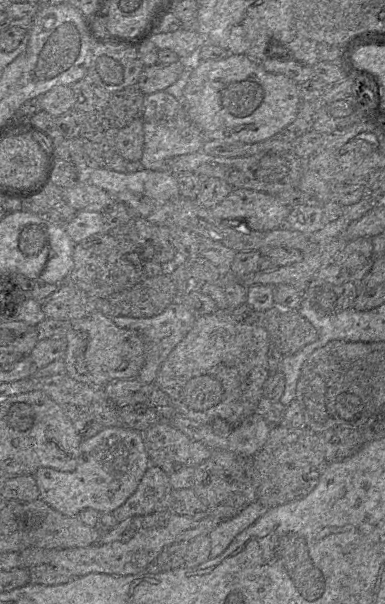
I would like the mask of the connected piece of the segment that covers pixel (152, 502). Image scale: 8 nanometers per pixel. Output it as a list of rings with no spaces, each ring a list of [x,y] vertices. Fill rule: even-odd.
[[[150,466],[135,492],[112,515],[119,523],[132,516],[169,511],[172,490],[169,475],[159,467]]]

